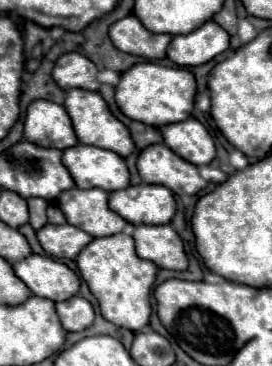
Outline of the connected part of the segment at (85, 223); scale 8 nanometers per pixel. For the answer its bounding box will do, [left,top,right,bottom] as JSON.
[57,188,127,238]

